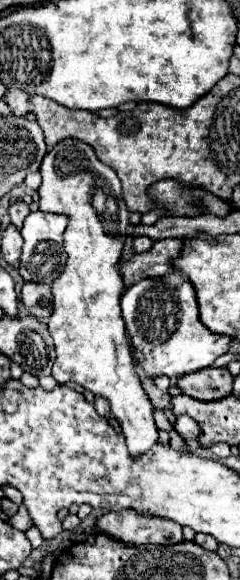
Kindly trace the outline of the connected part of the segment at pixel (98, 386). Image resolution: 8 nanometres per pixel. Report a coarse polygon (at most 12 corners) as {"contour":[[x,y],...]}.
{"contour":[[65,138],[39,208],[67,214],[53,378],[111,404],[131,456],[159,444],[121,316],[129,210]]}

